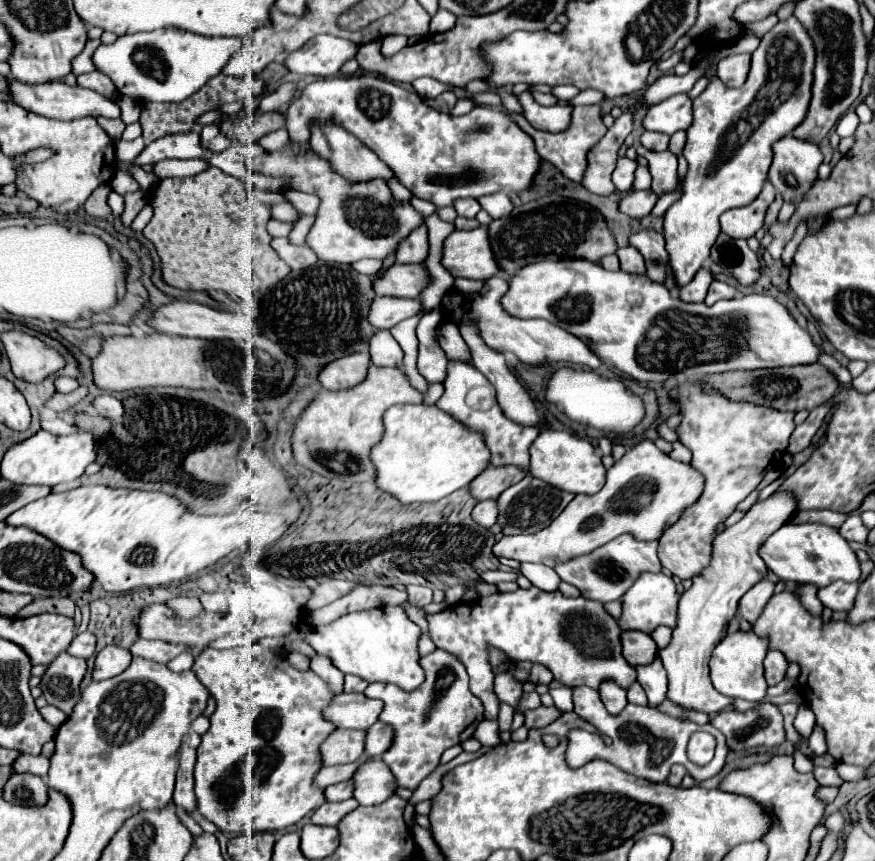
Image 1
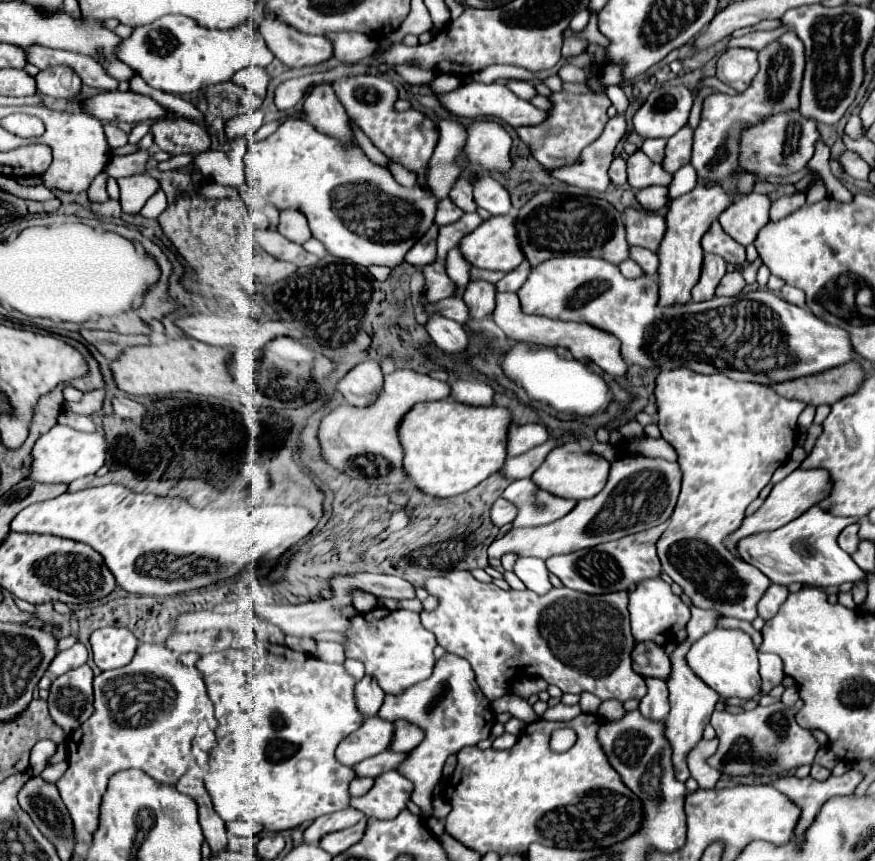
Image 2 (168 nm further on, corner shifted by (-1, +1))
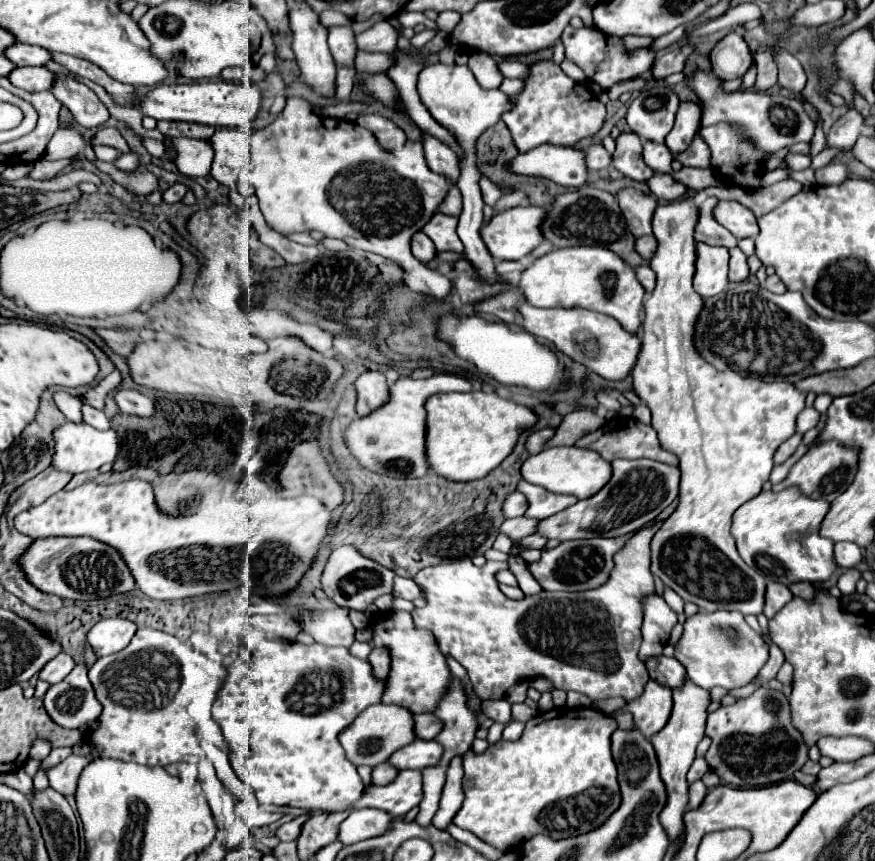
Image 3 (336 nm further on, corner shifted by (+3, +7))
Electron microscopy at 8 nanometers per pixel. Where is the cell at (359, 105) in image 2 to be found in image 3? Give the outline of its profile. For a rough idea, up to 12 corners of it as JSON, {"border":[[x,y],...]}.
{"border":[[330,27],[328,47],[336,63],[354,63],[352,27]]}

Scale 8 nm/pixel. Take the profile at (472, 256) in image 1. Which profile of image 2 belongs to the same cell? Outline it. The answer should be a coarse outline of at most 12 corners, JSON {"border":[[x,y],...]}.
{"border":[[512,215],[490,217],[458,243],[478,269],[504,273],[524,261]]}

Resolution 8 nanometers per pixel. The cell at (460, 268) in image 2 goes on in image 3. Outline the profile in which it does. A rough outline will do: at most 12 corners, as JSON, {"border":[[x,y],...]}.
{"border":[[444,213],[424,225],[440,251],[464,251],[456,235],[458,217]]}

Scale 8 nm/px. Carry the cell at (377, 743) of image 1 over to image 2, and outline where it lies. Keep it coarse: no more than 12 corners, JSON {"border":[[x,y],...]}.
{"border":[[394,721],[390,751],[408,753],[422,733],[408,721]]}

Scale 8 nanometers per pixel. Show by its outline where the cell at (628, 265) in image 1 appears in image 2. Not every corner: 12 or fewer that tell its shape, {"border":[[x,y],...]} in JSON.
{"border":[[630,247],[646,275],[658,271],[658,255],[644,247]]}

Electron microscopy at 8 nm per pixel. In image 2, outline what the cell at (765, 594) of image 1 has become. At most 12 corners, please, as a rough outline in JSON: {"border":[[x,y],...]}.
{"border":[[772,583],[758,601],[758,617],[772,619],[788,589]]}

